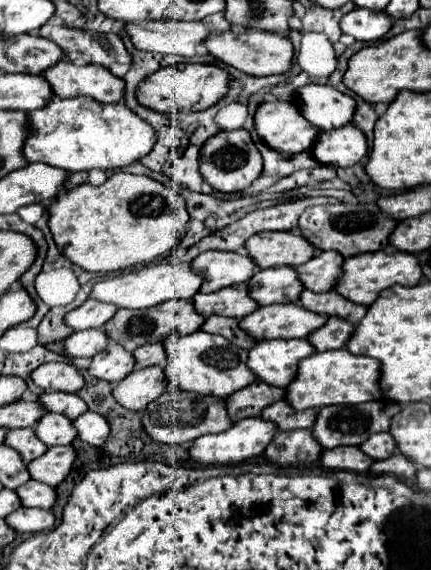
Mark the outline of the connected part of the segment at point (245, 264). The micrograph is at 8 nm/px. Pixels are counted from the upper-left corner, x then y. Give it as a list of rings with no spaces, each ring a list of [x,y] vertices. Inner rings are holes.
[[[209,250],[191,262],[193,270],[203,276],[201,292],[215,292],[239,282],[249,282],[255,274],[255,264],[245,252]]]

